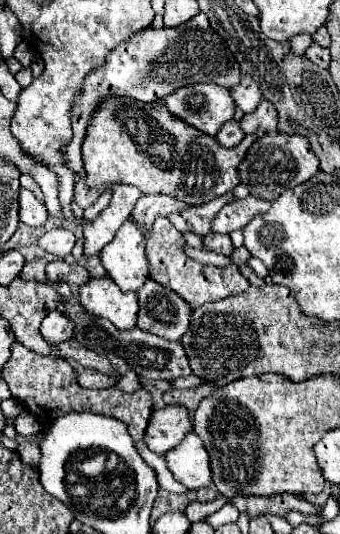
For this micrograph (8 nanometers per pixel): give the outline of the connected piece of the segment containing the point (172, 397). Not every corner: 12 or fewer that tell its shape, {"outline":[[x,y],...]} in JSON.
{"outline":[[213,386],[167,390],[165,404],[181,404],[189,414],[211,394]]}

